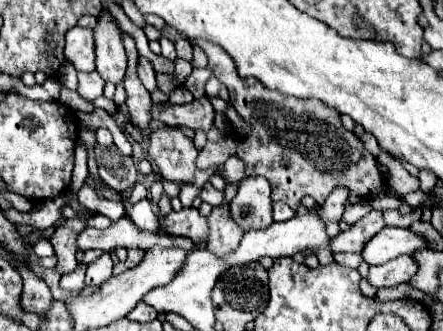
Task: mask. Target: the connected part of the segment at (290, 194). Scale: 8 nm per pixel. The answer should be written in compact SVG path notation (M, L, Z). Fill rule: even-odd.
M197 38L195 44L209 56L209 68L227 86L237 114L251 124L251 134L237 138L235 156L245 162L245 176L265 176L269 180L273 202L285 202L297 210L301 198L309 194L321 206L337 186L347 186L351 192L363 196L385 192L385 182L375 166L375 158L365 150L363 142L341 124L335 108L321 100L301 100L269 90L255 78L243 80L235 70L233 58L221 46L203 38Z

